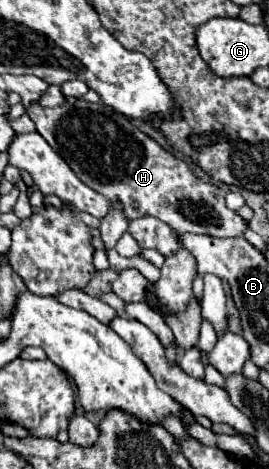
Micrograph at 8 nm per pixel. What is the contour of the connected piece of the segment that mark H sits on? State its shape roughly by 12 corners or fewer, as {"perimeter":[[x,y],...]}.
{"perimeter":[[102,102],[28,116],[86,186],[180,234],[242,236],[224,190]]}

